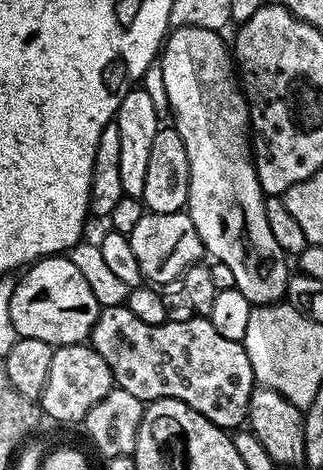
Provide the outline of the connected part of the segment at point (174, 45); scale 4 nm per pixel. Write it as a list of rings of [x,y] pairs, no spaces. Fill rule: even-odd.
[[[199,26],[173,28],[159,53],[161,84],[165,87],[165,100],[173,111],[172,123],[179,138],[183,138],[183,146],[187,146],[187,162],[191,162],[187,211],[191,222],[195,222],[195,230],[199,230],[206,253],[210,257],[213,255],[216,263],[230,268],[235,278],[235,288],[250,304],[275,304],[285,295],[291,264],[279,242],[275,242],[271,225],[267,223],[266,195],[259,186],[253,165],[249,103],[241,90],[230,45],[221,35],[220,31],[212,32]]]

